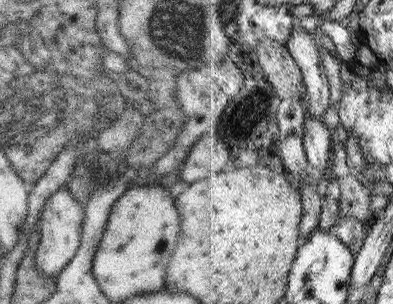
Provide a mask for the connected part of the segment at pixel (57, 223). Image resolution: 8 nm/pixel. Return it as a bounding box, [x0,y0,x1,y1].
[36,184,83,278]

